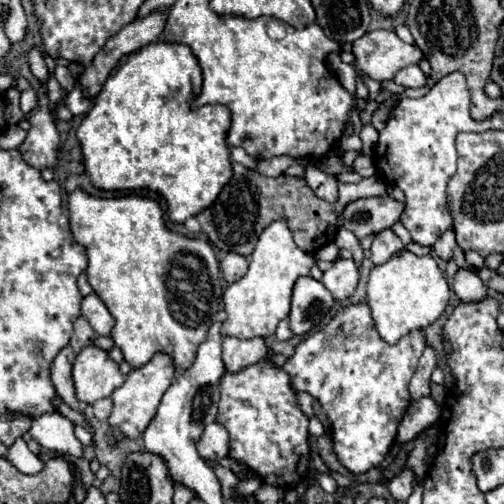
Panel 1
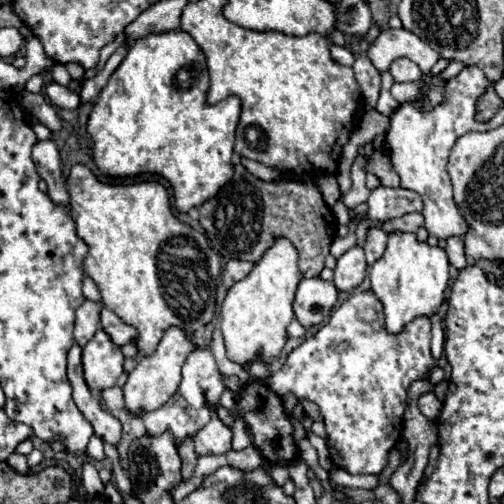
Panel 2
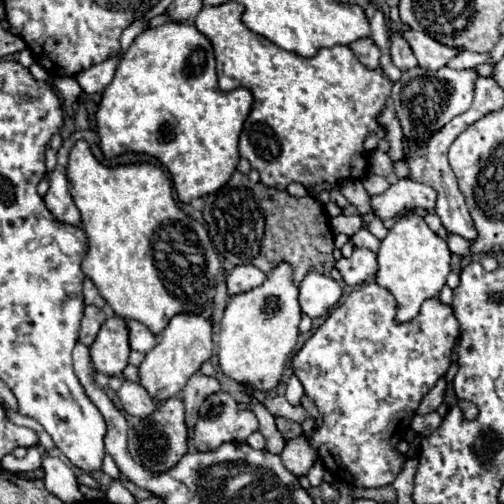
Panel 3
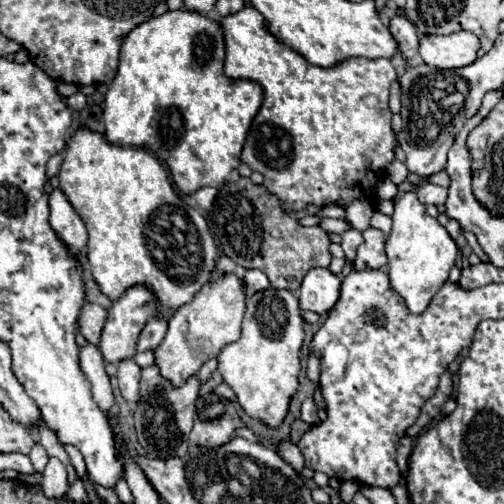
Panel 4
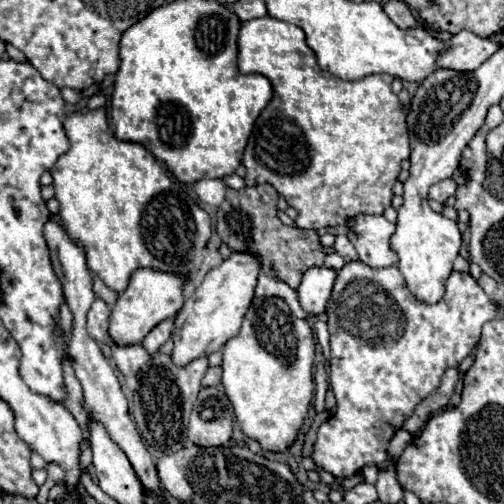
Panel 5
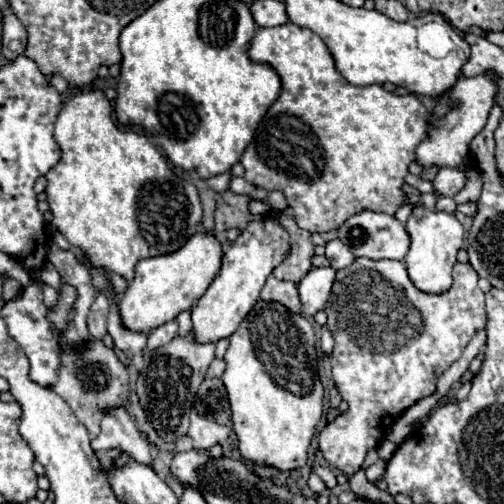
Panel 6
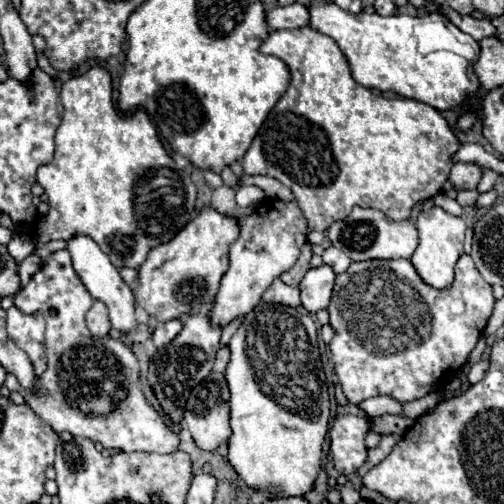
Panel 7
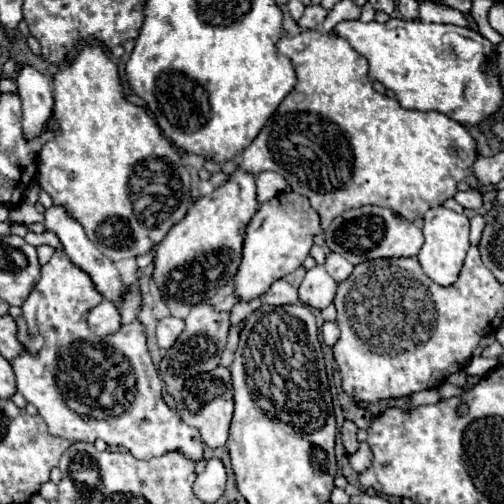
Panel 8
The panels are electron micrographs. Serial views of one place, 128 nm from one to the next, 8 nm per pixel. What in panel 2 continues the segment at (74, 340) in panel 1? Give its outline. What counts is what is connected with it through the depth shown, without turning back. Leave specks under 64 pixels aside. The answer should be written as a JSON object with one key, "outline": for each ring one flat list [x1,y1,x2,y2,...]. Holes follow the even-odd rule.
{"outline":[[86,300,76,310,76,328,74,328,74,340,78,346,84,346,100,328,100,302]]}

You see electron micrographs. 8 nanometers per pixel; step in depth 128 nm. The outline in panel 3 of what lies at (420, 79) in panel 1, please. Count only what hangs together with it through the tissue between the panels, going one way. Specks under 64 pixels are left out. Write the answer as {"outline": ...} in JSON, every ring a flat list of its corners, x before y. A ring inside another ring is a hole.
{"outline":[[392,34,392,62,402,70,412,70,416,68,416,58,412,56,412,50,408,48,408,44,404,44,404,38,398,34]]}

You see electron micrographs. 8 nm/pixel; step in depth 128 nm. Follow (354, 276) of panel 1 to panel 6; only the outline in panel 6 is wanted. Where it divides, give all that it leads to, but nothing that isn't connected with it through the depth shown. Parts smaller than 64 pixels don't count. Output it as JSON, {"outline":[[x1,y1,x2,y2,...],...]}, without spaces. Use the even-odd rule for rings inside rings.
{"outline":[[364,210,358,214,352,214,340,228,338,238,344,240,352,248,354,256,366,256,372,260,404,260,408,254,408,232,404,232,404,224,400,224,394,216]]}

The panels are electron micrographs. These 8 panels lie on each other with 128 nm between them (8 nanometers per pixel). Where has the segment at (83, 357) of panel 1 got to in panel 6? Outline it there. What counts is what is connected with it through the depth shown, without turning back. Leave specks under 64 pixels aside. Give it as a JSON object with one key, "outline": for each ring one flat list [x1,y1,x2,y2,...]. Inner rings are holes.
{"outline":[[196,234,180,252,172,256,156,256,136,264,136,276,128,284,126,294,120,296,118,314,124,328,148,334,150,330,174,320,180,312,190,310,192,304,206,292,208,284,216,278,222,260,222,244,210,234]]}

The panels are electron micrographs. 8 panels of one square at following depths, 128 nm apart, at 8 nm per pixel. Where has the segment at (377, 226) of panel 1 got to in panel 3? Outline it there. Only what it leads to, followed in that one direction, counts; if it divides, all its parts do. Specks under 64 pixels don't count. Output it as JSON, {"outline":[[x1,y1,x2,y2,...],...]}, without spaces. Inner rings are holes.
{"outline":[[396,180,386,192,370,196,370,204,374,216,378,216,380,220,394,218,404,210,414,208,424,208,432,212,436,204,436,190,428,188,426,184,416,184,414,180]]}

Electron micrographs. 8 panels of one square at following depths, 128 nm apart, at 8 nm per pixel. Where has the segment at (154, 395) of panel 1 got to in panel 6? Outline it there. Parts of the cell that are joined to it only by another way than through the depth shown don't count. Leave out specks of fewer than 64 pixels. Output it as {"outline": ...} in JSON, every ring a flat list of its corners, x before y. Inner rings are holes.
{"outline":[[260,220,248,224,238,240,224,252,218,276,190,310,192,332,200,344,218,342,220,338,228,338,232,336,232,332,236,332,244,316,252,310,252,304,256,304,266,278,288,254,288,248,288,232,276,222]]}

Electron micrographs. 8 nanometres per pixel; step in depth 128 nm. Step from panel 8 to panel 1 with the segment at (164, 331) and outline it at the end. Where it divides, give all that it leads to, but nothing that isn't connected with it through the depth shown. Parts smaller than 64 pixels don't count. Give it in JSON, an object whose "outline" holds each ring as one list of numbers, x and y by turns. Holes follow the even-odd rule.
{"outline":[[88,294,82,298,80,304,82,316,90,322,90,326,94,328,96,334,100,336,110,336,112,330,112,314,108,312,108,308,104,308,102,300,96,294]]}

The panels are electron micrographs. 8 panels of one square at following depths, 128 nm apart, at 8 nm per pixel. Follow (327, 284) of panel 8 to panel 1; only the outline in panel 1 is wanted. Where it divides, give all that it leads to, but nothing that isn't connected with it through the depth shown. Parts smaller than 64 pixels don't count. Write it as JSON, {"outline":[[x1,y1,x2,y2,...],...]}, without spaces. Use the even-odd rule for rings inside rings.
{"outline":[[312,276,296,280,292,290,292,308,288,314,290,330,294,334,308,334,330,312,332,294]]}

